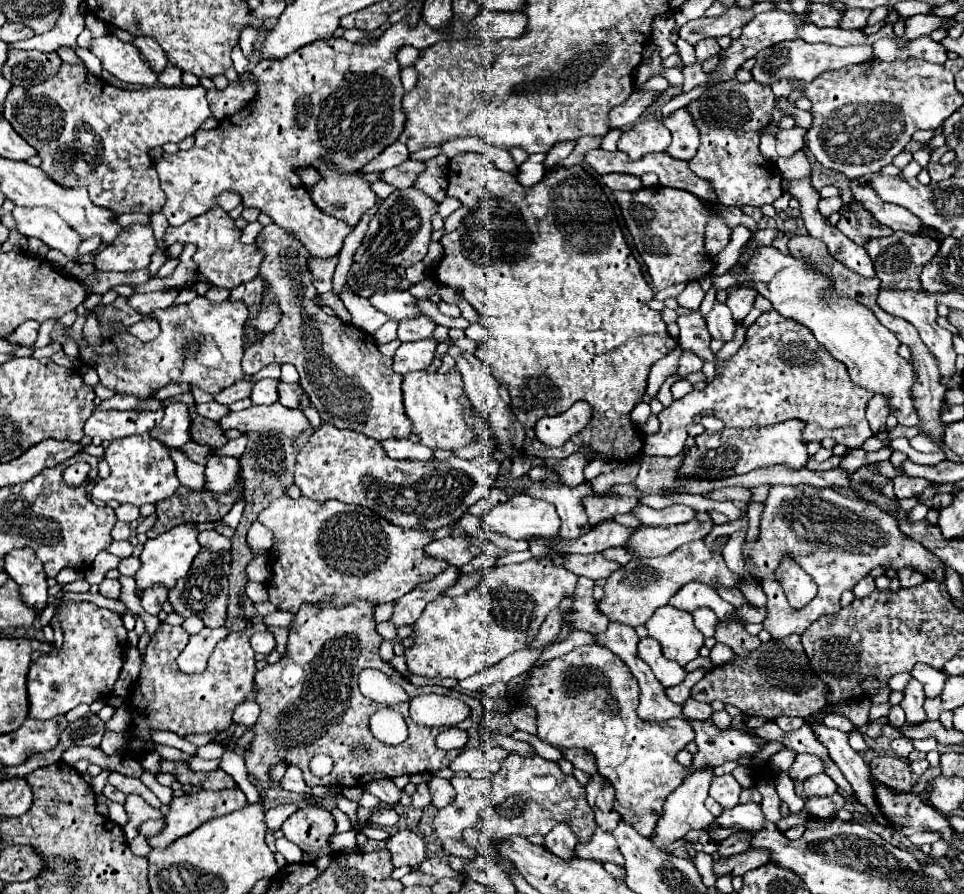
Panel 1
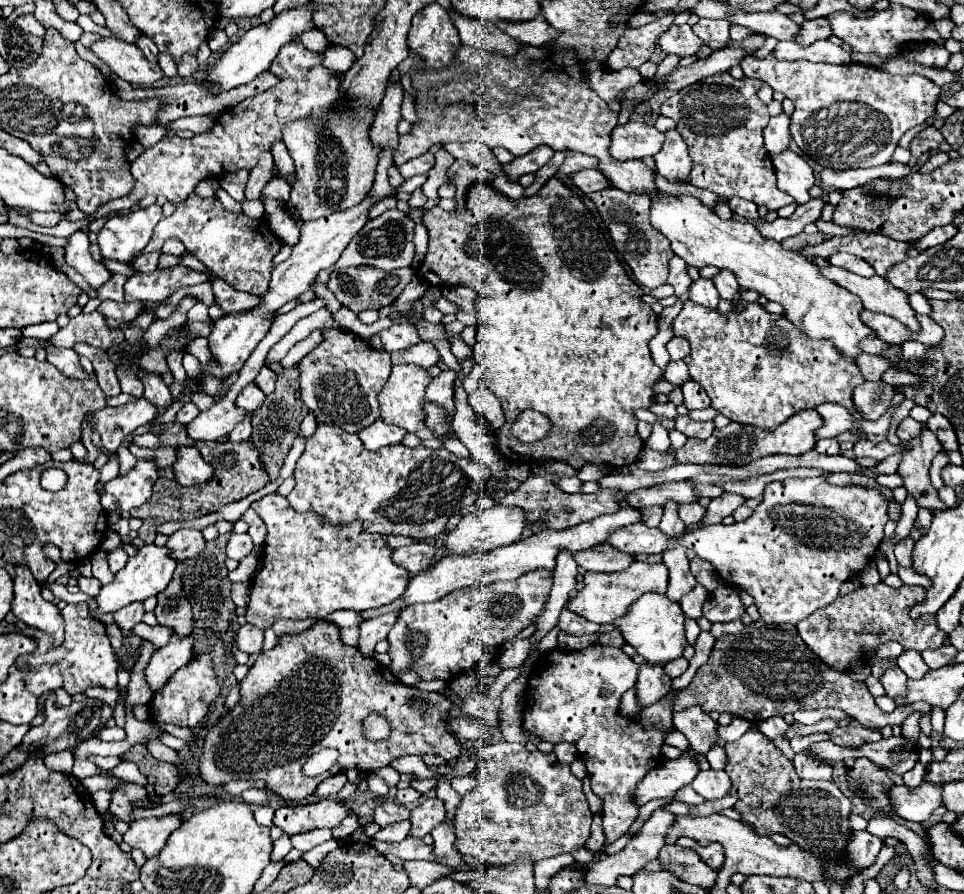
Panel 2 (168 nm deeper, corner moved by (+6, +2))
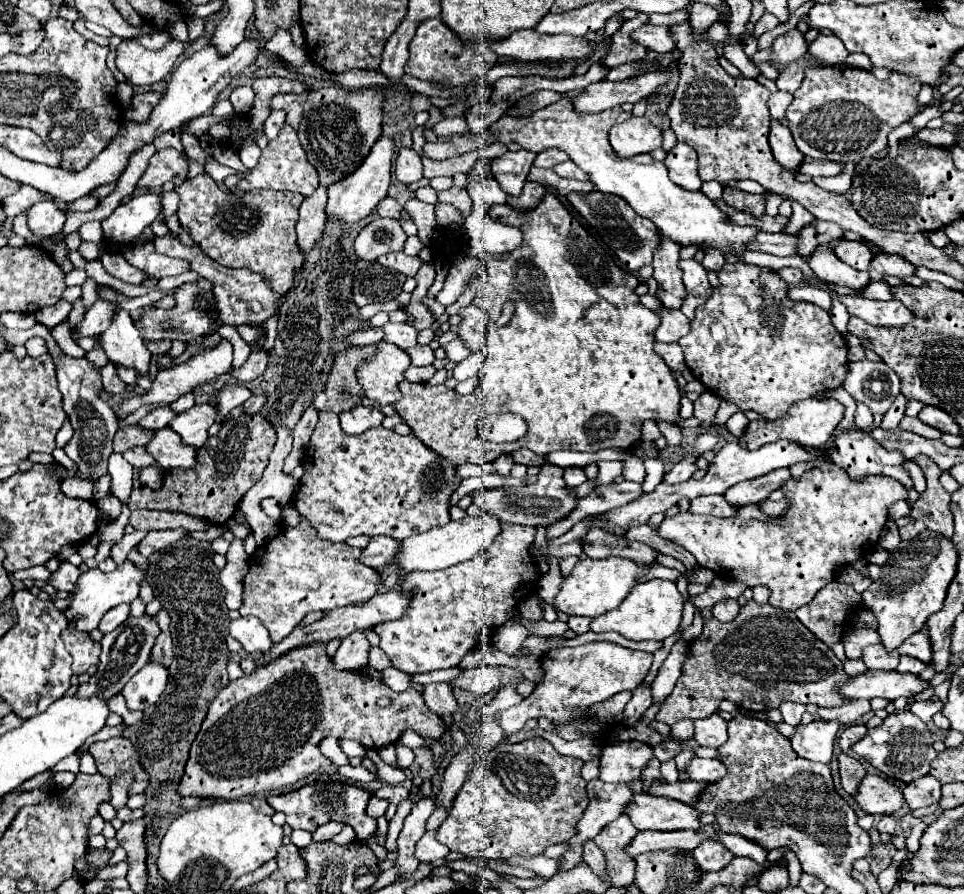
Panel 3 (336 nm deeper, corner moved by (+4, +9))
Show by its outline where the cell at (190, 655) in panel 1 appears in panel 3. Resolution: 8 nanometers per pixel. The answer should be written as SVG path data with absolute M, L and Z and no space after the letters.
M147 662L123 688L129 710L145 710L157 702L169 680L169 670L157 662Z

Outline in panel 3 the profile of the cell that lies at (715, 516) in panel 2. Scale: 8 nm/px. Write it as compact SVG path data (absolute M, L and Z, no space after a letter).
M781 468L775 472L769 472L767 476L759 476L755 480L745 480L743 484L735 484L725 492L725 498L731 504L753 504L753 502L761 502L765 498L769 498L769 494L773 490L783 488L783 484L787 484L787 480L791 478L789 468Z

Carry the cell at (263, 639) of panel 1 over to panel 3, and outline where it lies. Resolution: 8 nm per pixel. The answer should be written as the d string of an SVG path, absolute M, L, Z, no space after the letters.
M241 616L231 622L229 630L231 630L231 636L237 638L247 652L259 654L271 646L269 632L257 616L245 616L245 618Z

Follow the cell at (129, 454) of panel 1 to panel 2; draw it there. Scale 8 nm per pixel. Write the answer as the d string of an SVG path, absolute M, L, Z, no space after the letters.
M137 459L137 465L129 469L125 475L117 475L105 483L103 491L117 499L117 509L108 516L110 524L121 519L123 511L131 511L141 507L153 497L153 485L159 479L159 467L149 459Z

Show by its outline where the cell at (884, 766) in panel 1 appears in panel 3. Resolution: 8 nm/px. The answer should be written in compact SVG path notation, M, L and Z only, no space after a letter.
M839 754L839 774L841 774L841 786L845 792L849 794L855 794L857 792L857 786L859 786L859 778L867 774L863 762L859 762L857 758L851 758L847 754Z

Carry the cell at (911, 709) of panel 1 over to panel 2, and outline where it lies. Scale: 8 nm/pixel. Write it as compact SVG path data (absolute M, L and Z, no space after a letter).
M893 667L889 669L883 679L881 679L885 691L887 691L887 697L891 697L897 705L903 705L901 699L905 697L905 687L907 687L907 675L899 669L899 667Z

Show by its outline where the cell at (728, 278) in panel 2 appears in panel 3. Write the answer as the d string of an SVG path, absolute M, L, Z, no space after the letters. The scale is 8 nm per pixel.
M705 248L705 258L703 258L705 268L719 272L723 264L725 264L725 258L723 258L723 252L719 252L719 248Z

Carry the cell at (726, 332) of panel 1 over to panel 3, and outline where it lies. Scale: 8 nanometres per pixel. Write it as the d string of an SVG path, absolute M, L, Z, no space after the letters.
M681 260L679 268L683 270L683 284L687 288L687 298L681 312L691 320L695 318L695 308L711 296L711 284L707 280L707 270L695 260Z

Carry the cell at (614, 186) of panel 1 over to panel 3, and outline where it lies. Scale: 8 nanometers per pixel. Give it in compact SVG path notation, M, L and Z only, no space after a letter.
M571 160L567 162L561 162L557 164L555 172L561 176L561 178L575 178L575 180L587 180L587 174L577 166L577 164L571 164Z

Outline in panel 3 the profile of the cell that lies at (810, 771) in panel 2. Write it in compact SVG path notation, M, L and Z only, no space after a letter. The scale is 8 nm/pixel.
M815 720L811 724L799 724L795 734L789 738L793 750L807 760L829 764L833 756L833 742L839 730L839 722Z

